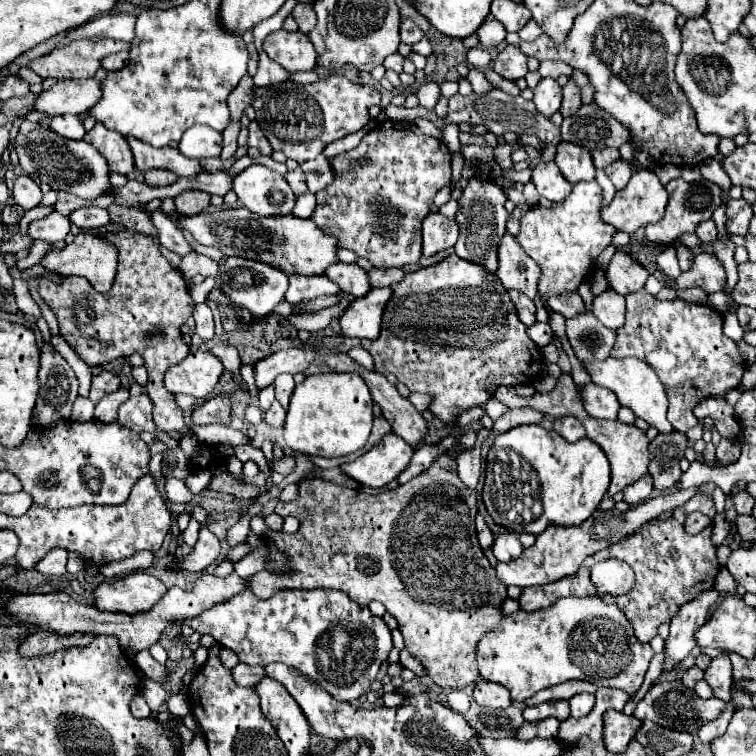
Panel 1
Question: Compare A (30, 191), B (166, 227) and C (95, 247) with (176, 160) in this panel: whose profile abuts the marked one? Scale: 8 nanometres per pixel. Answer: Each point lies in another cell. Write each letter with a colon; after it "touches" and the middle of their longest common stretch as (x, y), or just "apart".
A: apart
B: apart
C: apart

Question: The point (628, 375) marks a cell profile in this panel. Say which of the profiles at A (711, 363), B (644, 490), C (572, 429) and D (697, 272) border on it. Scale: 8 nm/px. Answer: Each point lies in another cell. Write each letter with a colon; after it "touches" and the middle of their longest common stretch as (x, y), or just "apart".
A: touches (657, 378)
B: apart
C: apart
D: apart

